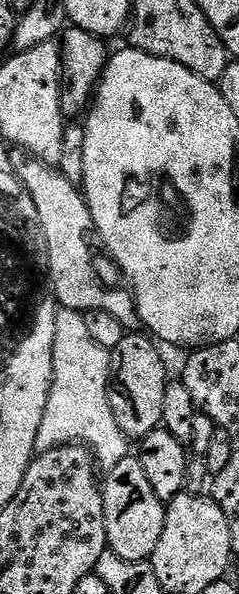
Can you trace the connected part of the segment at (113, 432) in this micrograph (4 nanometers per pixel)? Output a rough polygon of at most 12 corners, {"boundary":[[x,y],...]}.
{"boundary":[[85,314],[55,319],[37,449],[84,445],[108,471],[131,449],[109,402],[109,354]]}

